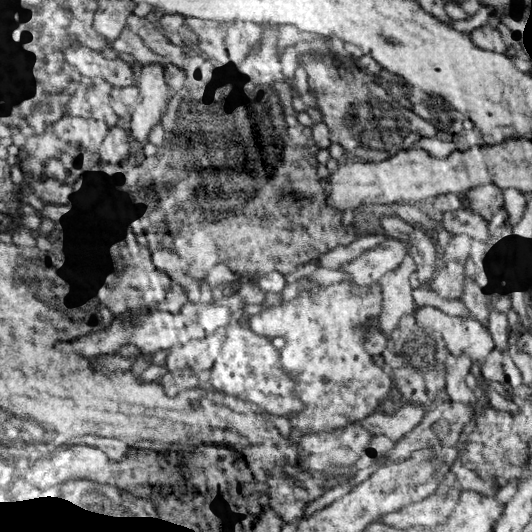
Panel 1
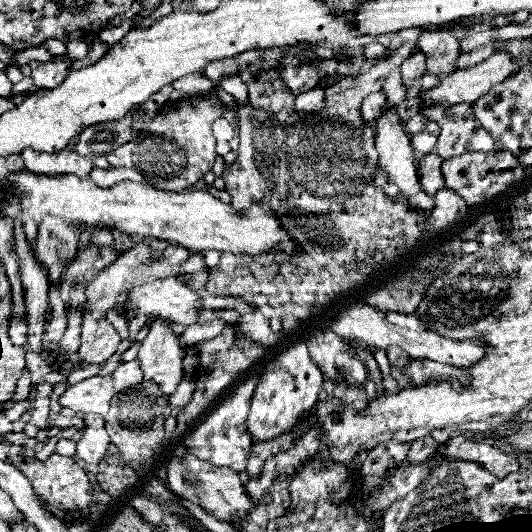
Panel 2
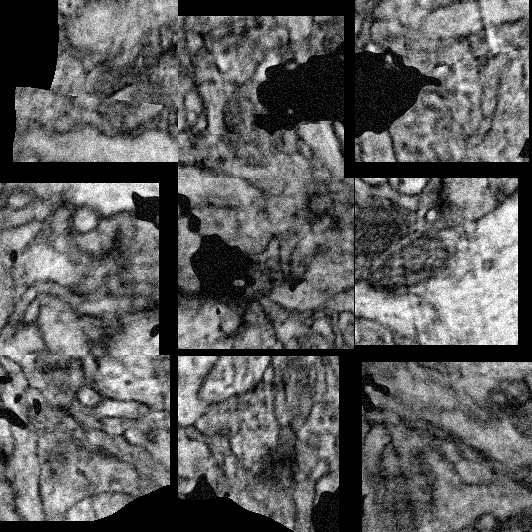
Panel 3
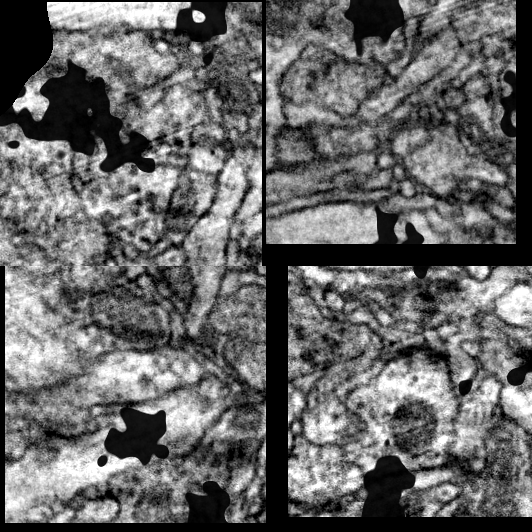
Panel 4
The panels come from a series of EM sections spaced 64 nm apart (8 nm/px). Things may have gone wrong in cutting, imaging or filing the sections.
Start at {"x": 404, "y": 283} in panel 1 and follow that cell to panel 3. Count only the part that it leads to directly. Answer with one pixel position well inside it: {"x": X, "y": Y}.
{"x": 65, "y": 343}

